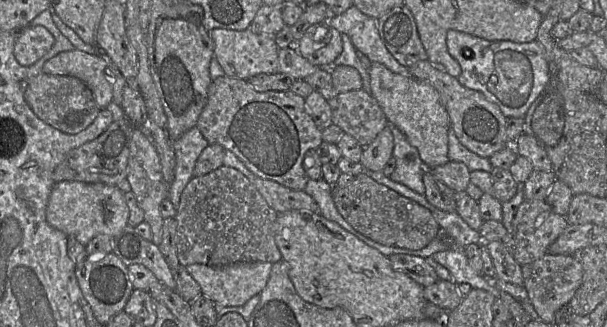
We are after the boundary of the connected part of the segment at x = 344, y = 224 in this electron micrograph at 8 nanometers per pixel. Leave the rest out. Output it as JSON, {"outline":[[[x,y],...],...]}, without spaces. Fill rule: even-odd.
{"outline":[[[309,179],[306,186],[305,192],[310,195],[315,202],[318,204],[319,213],[326,218],[327,220],[333,221],[340,225],[344,230],[356,236],[358,239],[366,243],[368,246],[375,248],[376,250],[379,247],[383,247],[385,249],[395,249],[395,250],[404,250],[408,251],[406,248],[400,247],[390,247],[379,244],[363,234],[359,233],[355,230],[338,212],[332,197],[332,186],[327,183],[324,179]]]}

